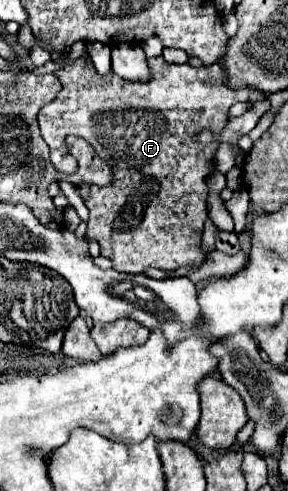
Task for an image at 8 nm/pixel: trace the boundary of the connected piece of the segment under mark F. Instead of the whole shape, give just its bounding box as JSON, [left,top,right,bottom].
[16,25,264,273]

